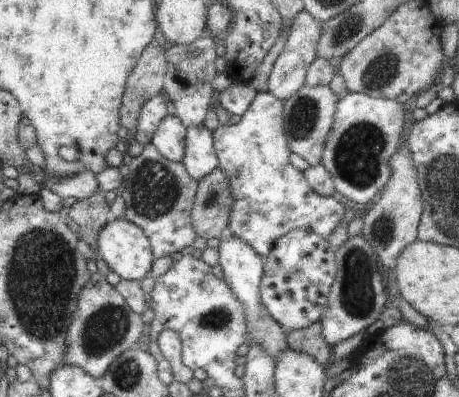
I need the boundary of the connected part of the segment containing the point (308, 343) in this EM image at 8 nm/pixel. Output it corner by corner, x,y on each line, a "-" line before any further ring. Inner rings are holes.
315,322
305,329
290,332
286,340
289,348
310,355
323,367
327,367
331,363
332,347
323,337
321,322

